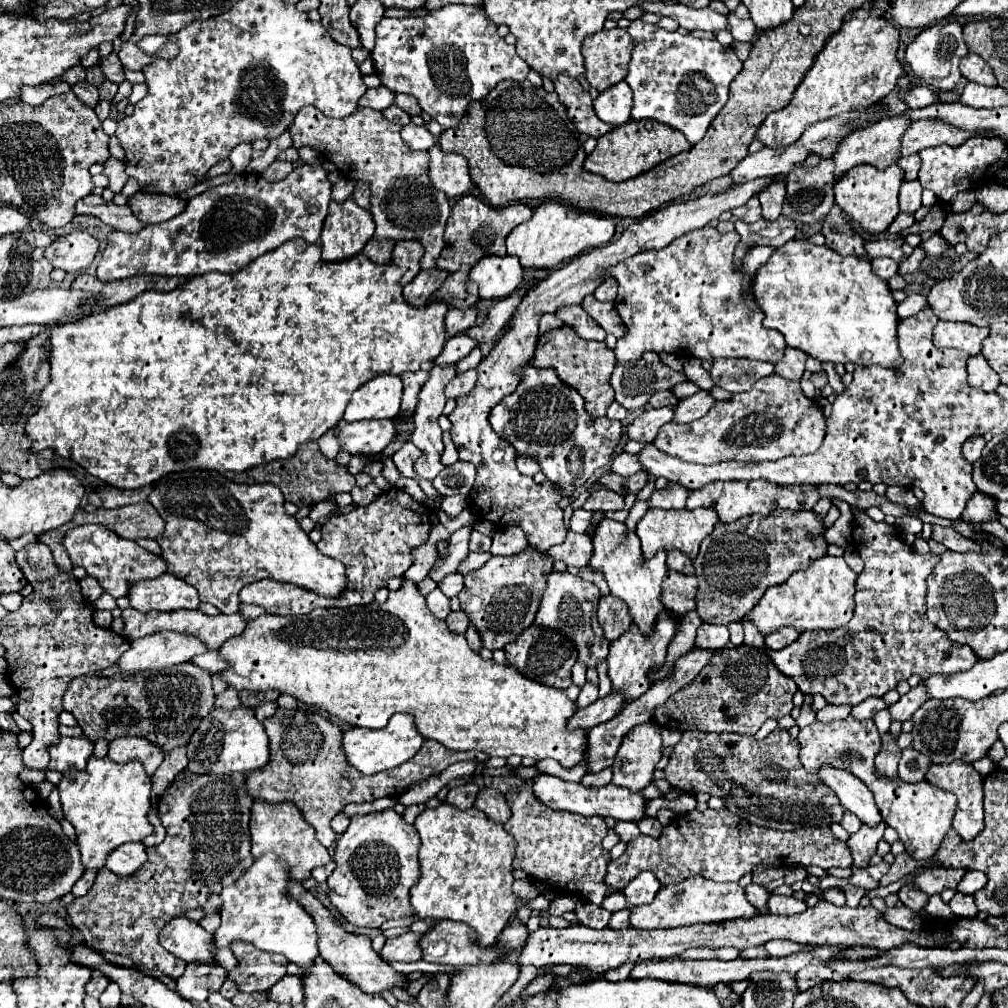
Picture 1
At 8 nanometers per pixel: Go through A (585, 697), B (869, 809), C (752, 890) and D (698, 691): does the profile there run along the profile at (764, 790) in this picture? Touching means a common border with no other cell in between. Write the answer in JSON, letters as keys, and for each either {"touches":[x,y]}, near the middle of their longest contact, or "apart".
{"A":"apart","B":{"touches":[832,790]},"C":"apart","D":{"touches":[717,732]}}

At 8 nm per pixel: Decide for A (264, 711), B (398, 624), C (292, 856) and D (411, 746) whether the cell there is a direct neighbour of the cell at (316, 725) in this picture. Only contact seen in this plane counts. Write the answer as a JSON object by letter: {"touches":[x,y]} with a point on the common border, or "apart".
{"A":{"touches":[271,716]},"B":{"touches":[458,750]},"C":{"touches":[300,814]},"D":{"touches":[377,772]}}

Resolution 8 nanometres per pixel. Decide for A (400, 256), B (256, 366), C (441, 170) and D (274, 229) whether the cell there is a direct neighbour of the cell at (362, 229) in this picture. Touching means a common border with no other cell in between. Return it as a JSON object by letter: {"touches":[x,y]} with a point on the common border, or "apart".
{"A":"apart","B":{"touches":[337,260]},"C":"apart","D":{"touches":[323,222]}}

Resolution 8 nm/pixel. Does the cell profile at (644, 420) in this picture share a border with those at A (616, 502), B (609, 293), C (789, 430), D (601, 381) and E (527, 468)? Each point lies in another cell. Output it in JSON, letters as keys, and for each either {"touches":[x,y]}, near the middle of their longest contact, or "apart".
{"A":"apart","B":"apart","C":{"touches":[660,429]},"D":"apart","E":"apart"}

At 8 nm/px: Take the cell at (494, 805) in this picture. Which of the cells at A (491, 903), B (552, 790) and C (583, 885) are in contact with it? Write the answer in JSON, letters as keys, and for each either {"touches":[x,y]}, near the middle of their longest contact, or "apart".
{"A":{"touches":[486,815]},"B":"apart","C":{"touches":[509,809]}}

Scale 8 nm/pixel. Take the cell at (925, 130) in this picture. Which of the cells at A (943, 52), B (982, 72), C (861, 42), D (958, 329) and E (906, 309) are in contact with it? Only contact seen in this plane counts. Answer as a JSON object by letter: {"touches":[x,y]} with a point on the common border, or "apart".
{"A":"apart","B":"apart","C":"apart","D":"apart","E":"apart"}

